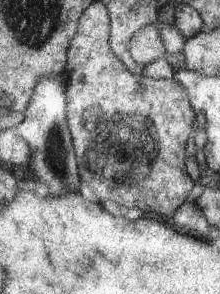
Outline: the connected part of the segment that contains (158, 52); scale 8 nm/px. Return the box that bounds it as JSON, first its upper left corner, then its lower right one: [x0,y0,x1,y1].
[131,24,169,68]

